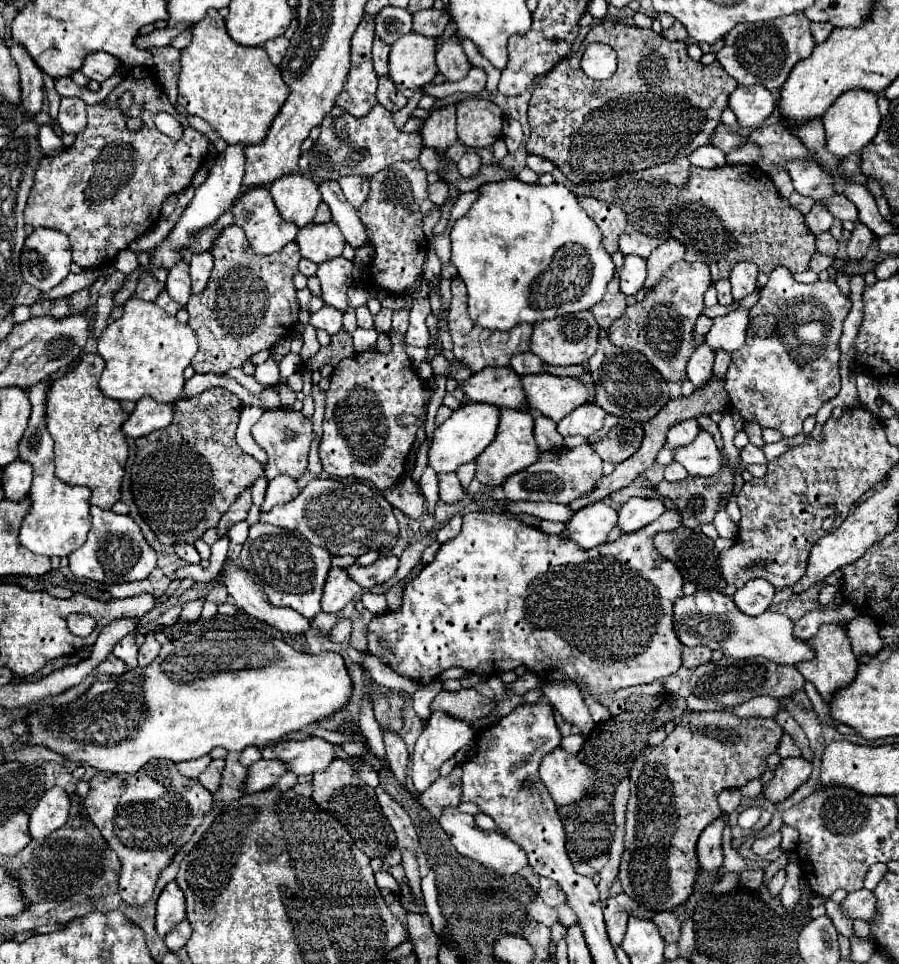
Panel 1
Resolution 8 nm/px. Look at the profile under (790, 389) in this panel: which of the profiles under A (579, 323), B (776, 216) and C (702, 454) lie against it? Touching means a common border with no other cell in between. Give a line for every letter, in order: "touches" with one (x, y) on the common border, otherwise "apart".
A: apart
B: touches (772, 271)
C: apart

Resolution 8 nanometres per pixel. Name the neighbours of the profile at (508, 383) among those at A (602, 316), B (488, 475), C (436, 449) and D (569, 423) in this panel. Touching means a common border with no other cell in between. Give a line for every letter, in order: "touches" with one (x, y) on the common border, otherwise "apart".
A: apart
B: touches (514, 408)
C: touches (484, 402)
D: apart

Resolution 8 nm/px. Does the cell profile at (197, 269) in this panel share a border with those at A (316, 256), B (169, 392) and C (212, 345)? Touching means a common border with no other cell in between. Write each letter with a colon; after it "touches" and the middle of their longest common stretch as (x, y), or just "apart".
A: apart
B: apart
C: touches (210, 273)

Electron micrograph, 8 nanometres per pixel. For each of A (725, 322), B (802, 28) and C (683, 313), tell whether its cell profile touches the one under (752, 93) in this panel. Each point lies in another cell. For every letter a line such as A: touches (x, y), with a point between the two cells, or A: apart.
A: apart
B: touches (760, 84)
C: apart

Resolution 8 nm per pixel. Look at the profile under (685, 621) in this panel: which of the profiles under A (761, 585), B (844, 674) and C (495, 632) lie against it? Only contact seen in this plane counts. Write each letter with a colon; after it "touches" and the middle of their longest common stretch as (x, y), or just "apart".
A: touches (744, 612)
B: touches (812, 657)
C: touches (673, 622)

